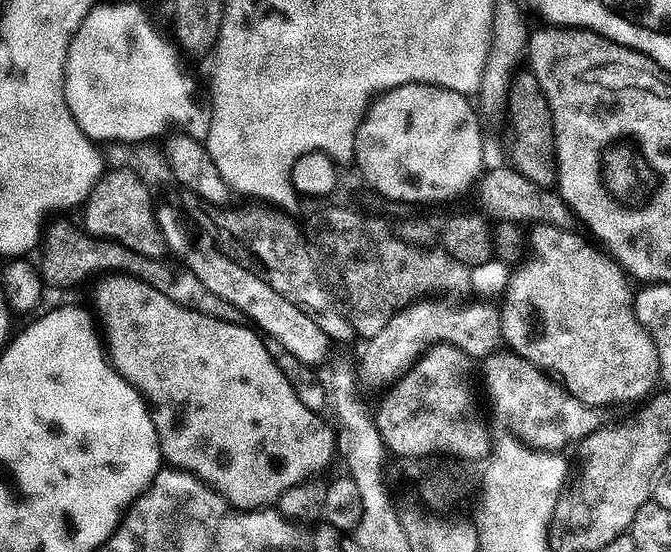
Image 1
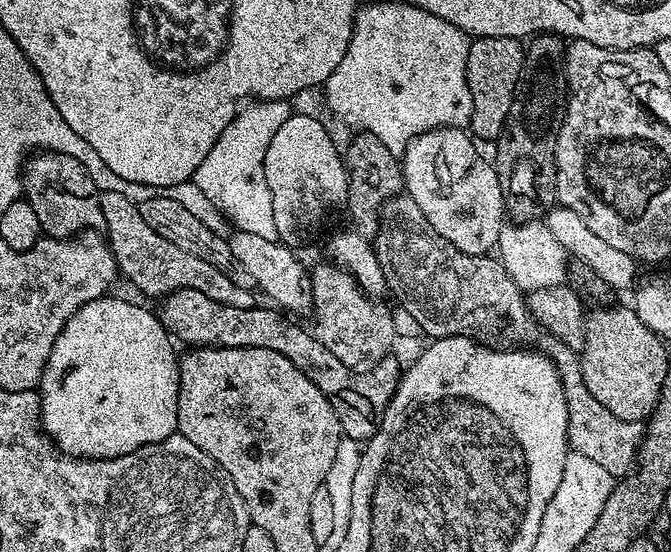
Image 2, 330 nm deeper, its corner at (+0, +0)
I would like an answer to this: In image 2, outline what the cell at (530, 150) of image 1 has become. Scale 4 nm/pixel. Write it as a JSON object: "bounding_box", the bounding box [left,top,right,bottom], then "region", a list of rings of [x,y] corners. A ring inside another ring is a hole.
{"bounding_box":[466,36,525,141],"region":[[[478,36],[469,43],[466,62],[466,82],[472,95],[470,132],[477,141],[500,139],[506,114],[520,87],[520,71],[524,68],[525,45],[515,36]]]}

